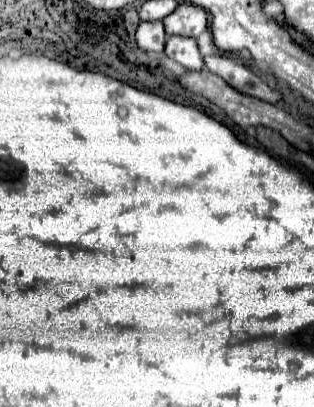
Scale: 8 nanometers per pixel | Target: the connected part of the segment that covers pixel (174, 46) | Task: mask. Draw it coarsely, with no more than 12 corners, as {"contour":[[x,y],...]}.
{"contour":[[171,36],[165,54],[189,70],[203,68],[193,38]]}

